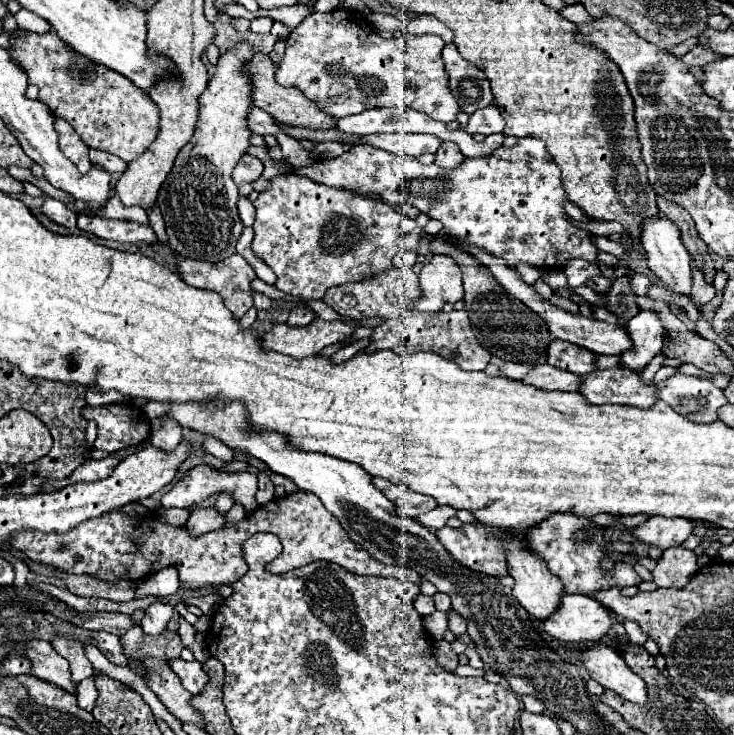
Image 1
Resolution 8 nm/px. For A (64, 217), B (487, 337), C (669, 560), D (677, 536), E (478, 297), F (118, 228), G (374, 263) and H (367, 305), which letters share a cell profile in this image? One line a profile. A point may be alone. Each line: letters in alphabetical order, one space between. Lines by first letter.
A
B E
C
D
F
G
H

